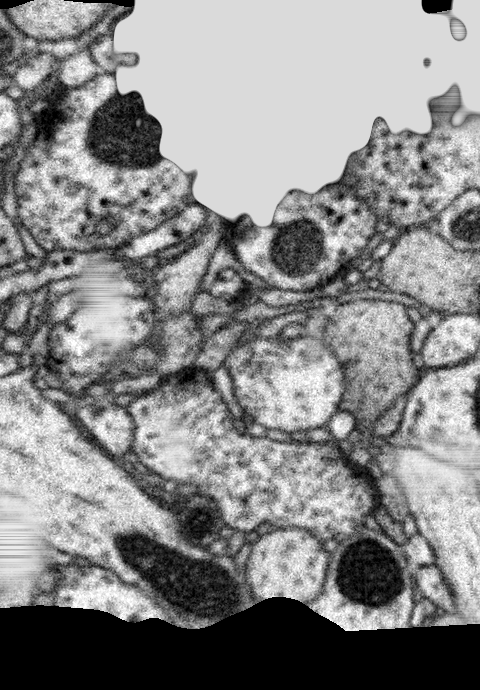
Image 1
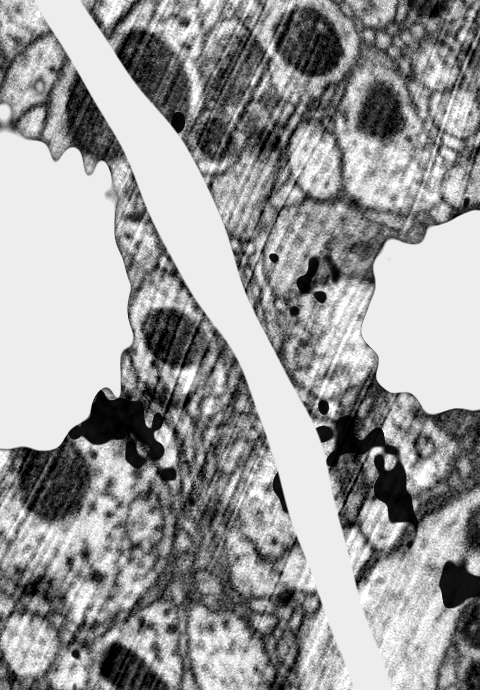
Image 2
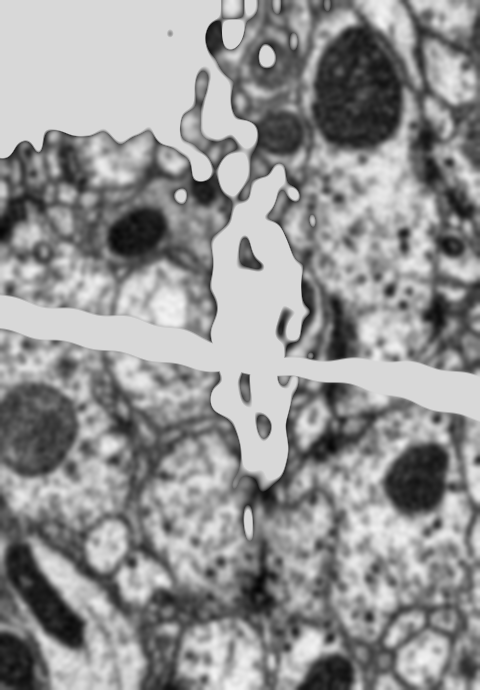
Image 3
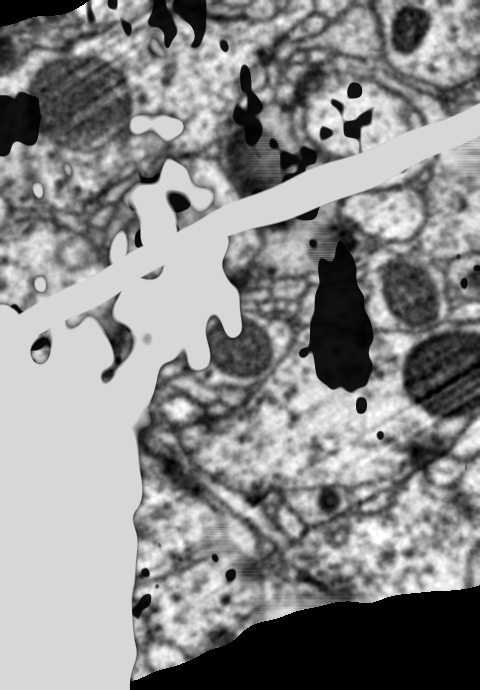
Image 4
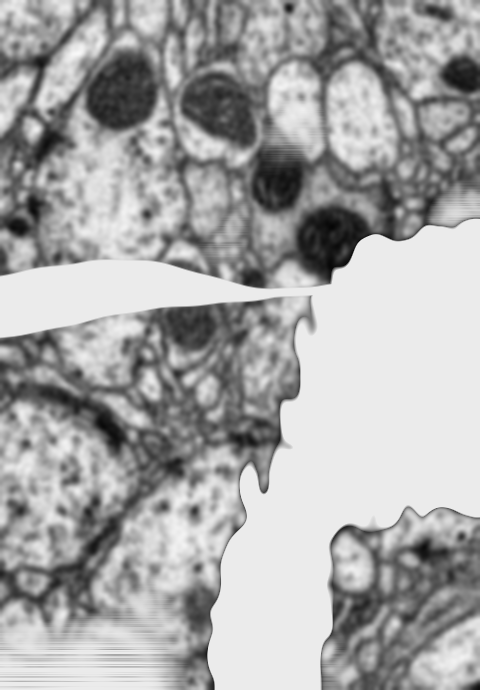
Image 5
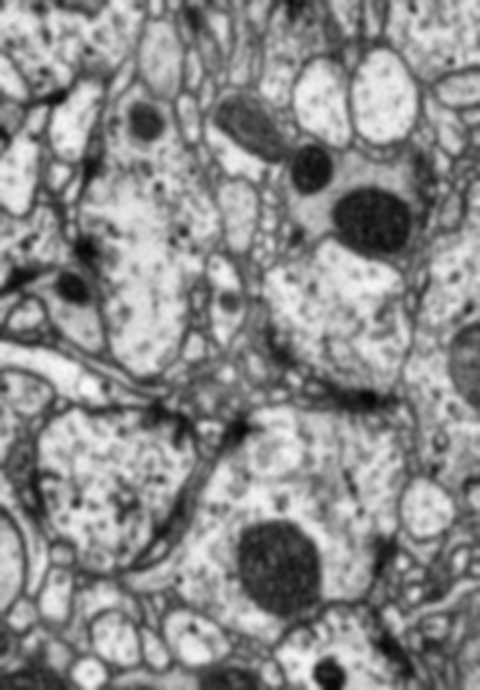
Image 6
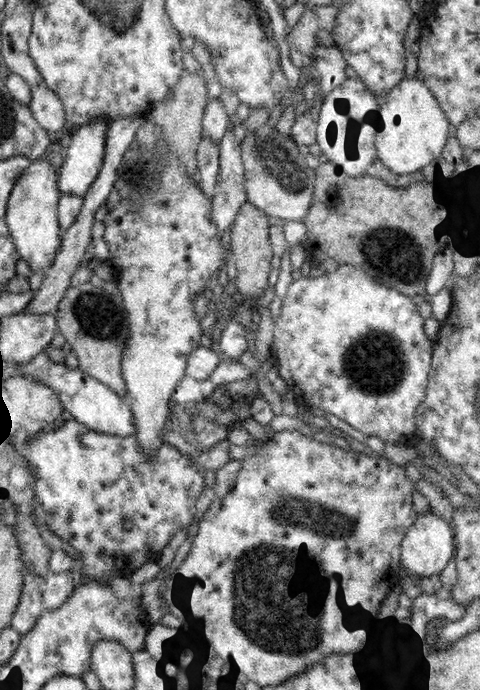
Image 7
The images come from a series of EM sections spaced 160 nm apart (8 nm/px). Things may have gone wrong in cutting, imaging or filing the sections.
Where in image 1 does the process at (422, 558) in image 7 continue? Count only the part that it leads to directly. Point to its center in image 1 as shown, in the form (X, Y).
(112, 427)

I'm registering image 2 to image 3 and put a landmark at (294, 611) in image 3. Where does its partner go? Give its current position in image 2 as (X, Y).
(162, 602)

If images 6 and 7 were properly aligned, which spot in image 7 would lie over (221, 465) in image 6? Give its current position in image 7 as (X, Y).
(220, 491)

